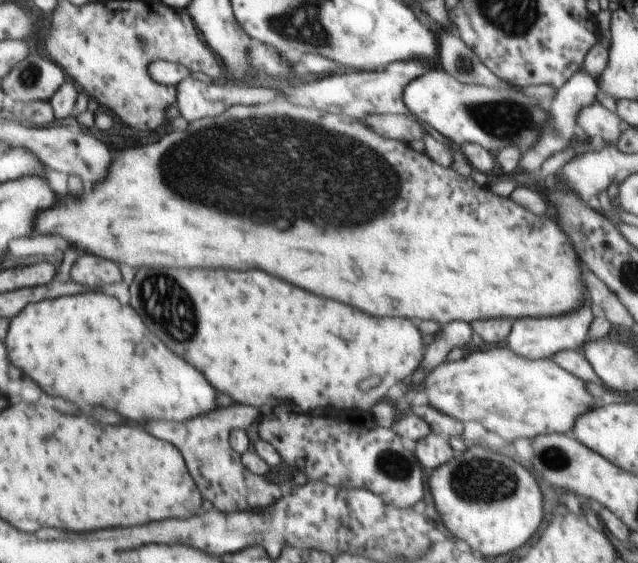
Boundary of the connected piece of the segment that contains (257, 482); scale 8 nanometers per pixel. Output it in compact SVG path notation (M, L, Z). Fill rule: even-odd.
M233 403L225 408L218 408L208 413L194 416L183 422L159 421L147 422L145 430L161 440L169 440L173 446L177 446L186 462L189 474L198 484L202 498L209 500L214 508L221 512L239 512L261 506L275 504L283 496L279 486L271 484L267 479L253 474L242 464L242 455L239 454L230 443L230 434L234 429L247 430L254 426L259 418L259 410L249 405Z

